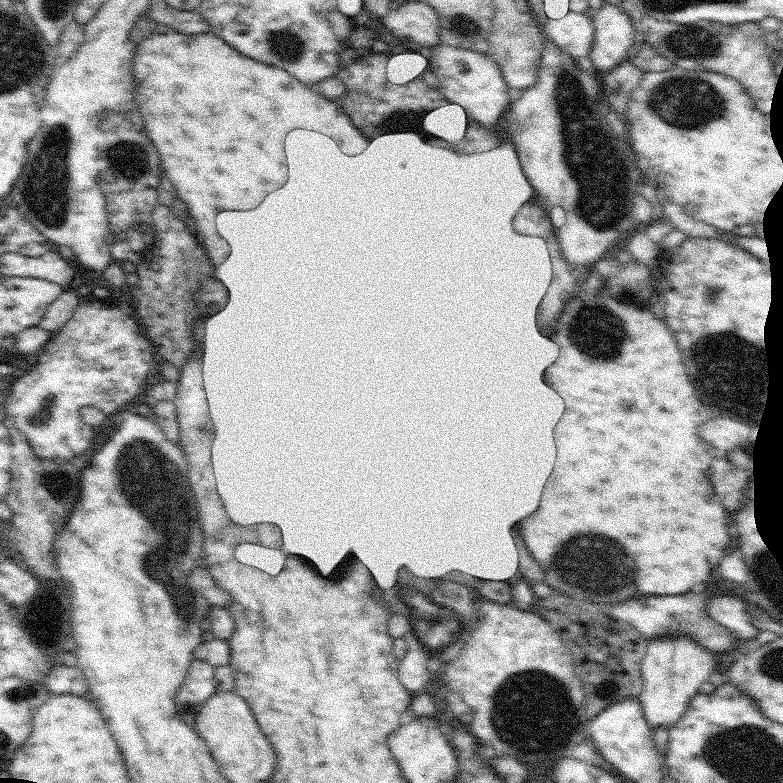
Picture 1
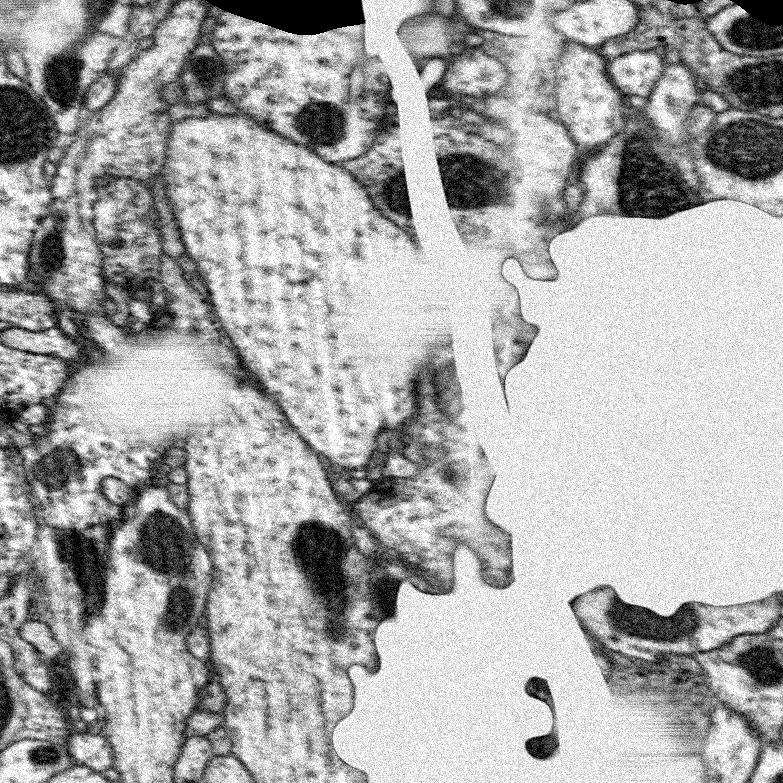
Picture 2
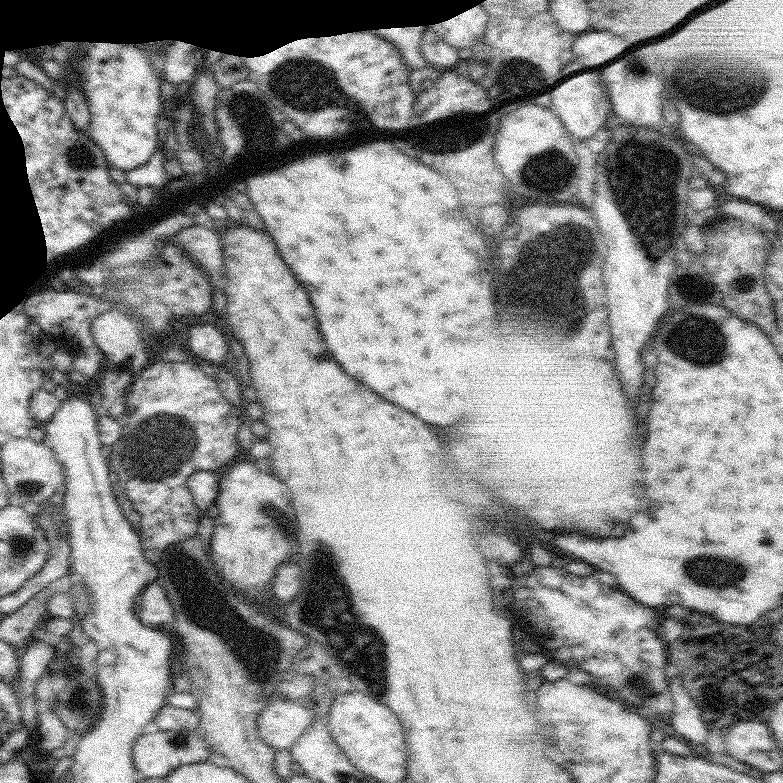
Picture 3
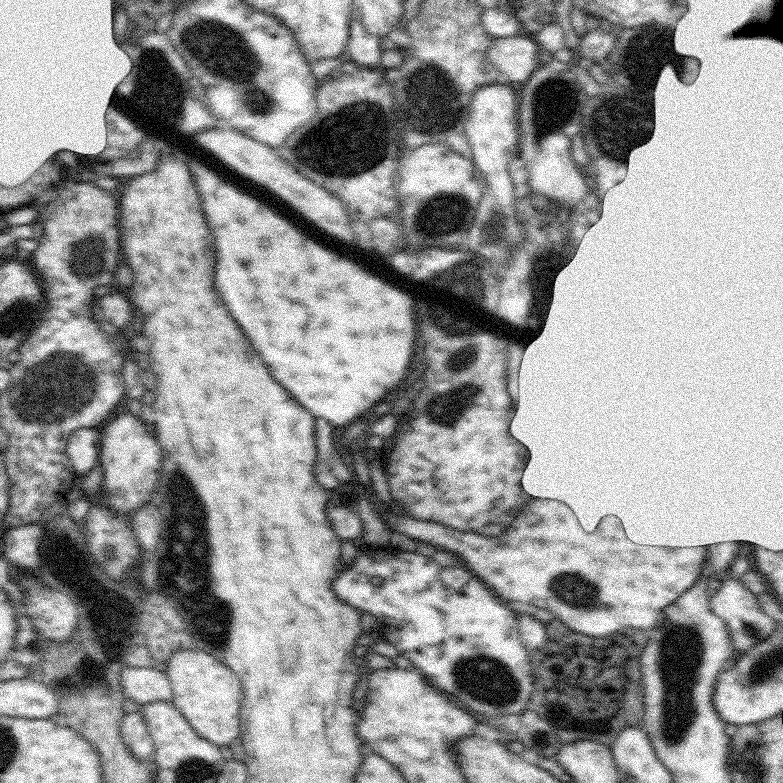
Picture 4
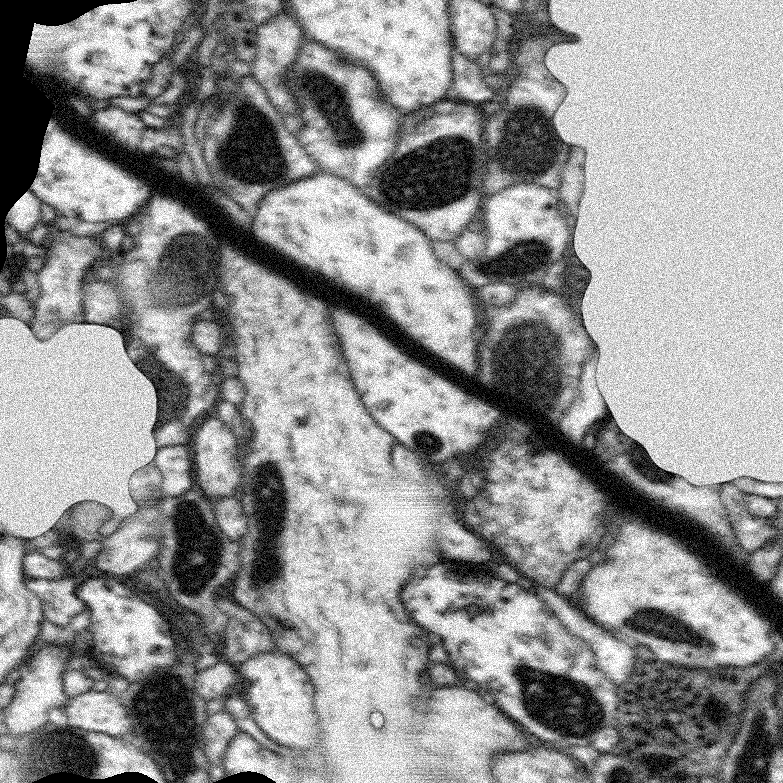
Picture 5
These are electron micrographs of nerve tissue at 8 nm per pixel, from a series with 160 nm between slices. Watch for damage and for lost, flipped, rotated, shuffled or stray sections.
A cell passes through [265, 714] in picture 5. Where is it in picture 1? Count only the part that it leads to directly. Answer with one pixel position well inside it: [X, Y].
[245, 755]

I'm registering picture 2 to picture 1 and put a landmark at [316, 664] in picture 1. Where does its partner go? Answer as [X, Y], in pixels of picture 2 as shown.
[317, 737]

